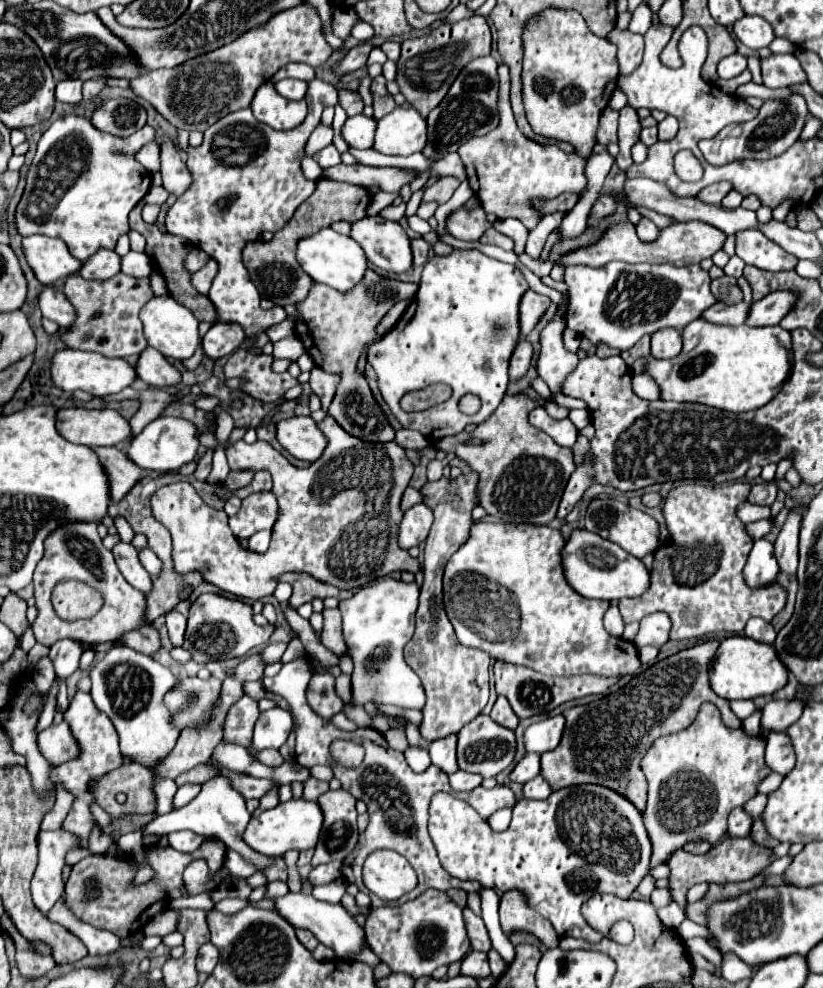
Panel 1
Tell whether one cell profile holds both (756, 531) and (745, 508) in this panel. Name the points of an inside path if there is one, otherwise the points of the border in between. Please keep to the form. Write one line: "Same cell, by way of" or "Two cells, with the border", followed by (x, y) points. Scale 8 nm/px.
Two cells, with the border (746, 524), (755, 523), (756, 521), (761, 520), (768, 520), (773, 517)

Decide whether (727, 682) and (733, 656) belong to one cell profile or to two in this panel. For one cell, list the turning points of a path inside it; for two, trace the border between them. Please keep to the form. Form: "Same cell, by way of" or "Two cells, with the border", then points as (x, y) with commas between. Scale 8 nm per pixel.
Same cell, by way of (735, 669)

